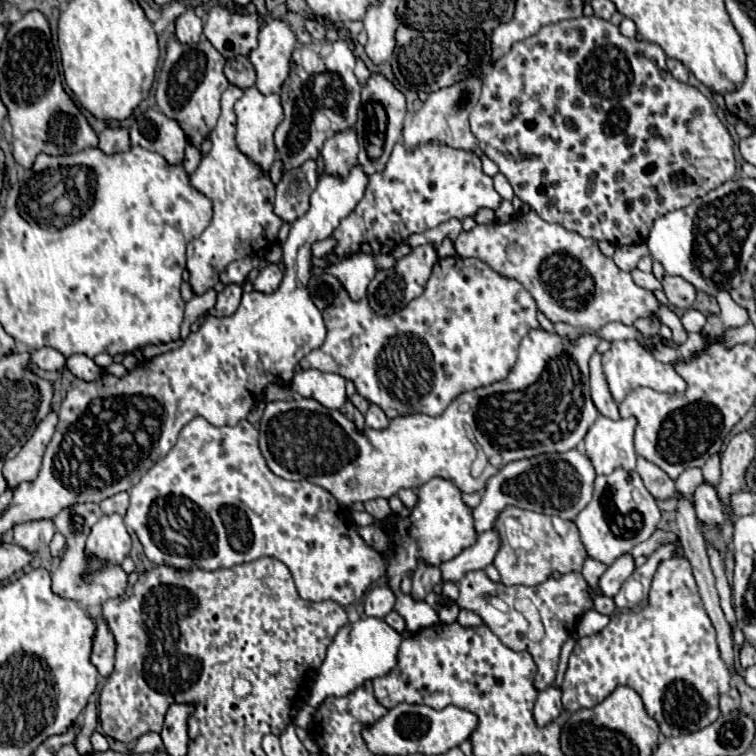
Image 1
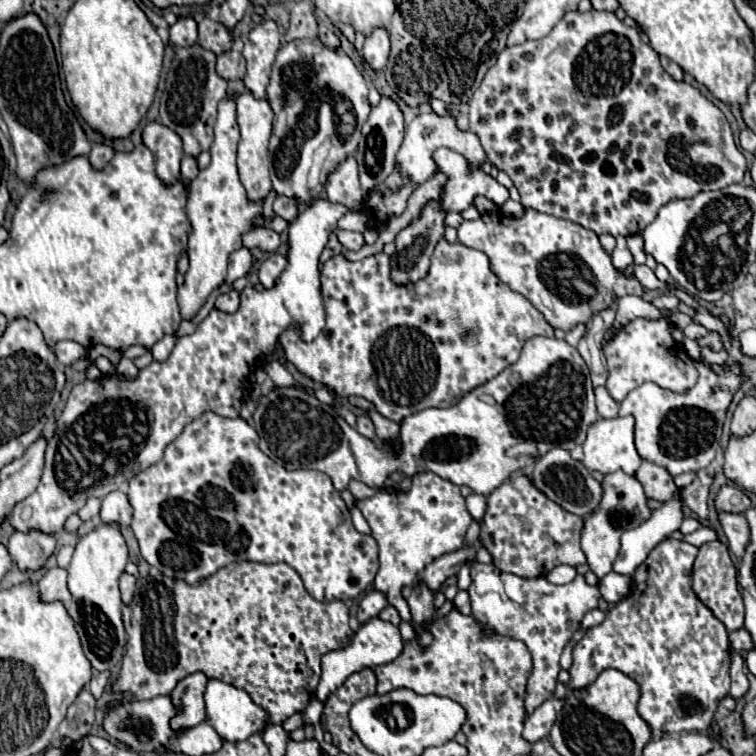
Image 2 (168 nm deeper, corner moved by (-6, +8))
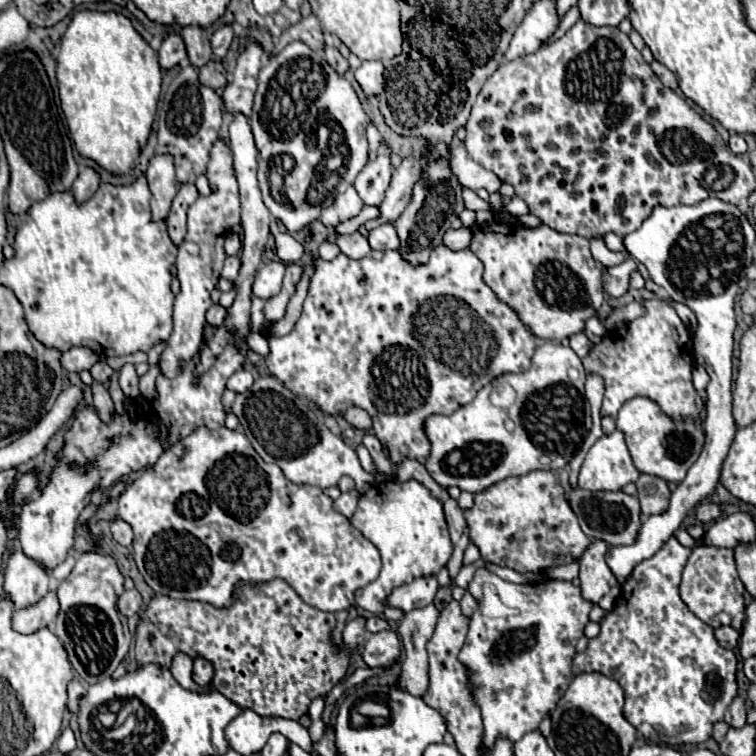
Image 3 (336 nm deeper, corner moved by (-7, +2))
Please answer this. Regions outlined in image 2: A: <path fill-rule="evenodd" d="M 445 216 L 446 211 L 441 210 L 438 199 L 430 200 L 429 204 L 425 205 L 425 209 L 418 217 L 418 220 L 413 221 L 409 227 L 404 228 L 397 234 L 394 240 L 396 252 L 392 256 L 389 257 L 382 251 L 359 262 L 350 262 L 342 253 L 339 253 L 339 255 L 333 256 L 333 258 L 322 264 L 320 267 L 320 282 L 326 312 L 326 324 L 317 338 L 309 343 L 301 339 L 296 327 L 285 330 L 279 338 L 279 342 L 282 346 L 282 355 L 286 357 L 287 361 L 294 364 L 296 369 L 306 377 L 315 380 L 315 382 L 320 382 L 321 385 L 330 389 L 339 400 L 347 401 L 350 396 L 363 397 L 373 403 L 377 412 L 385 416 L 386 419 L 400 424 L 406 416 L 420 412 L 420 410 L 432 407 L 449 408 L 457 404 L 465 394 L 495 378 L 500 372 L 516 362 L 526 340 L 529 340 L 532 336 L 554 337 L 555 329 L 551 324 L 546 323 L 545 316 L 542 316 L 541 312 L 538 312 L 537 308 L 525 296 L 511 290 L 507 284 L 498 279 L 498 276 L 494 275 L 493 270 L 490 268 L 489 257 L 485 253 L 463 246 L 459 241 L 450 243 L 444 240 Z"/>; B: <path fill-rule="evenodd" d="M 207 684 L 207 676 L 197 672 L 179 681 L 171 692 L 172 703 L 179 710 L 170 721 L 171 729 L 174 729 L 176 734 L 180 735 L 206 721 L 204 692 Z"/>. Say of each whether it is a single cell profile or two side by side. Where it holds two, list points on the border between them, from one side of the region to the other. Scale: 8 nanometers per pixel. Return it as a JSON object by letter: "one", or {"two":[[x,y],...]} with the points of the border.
{"A":{"two":[[443,239],[430,255],[426,275],[412,283],[397,285],[390,278],[390,257]]},"B":"one"}

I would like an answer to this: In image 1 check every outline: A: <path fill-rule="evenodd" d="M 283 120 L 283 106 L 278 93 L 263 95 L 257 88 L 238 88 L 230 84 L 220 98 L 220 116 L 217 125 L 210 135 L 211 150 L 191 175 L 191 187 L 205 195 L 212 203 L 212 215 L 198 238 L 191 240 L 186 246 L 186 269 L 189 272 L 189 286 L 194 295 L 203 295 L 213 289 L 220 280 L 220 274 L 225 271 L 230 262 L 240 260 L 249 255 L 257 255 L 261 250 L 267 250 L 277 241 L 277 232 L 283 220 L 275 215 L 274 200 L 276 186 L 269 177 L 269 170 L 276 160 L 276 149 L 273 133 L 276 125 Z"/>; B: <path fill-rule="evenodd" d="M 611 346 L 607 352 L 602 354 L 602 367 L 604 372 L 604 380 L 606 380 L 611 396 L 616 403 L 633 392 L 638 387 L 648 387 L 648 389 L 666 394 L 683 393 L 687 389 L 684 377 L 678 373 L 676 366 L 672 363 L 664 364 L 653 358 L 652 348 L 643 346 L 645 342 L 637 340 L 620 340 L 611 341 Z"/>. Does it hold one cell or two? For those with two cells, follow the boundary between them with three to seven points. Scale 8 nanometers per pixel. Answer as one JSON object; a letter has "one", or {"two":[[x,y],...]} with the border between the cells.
{"A":{"two":[[243,89],[233,105],[236,147],[261,170],[268,173]]},"B":"one"}

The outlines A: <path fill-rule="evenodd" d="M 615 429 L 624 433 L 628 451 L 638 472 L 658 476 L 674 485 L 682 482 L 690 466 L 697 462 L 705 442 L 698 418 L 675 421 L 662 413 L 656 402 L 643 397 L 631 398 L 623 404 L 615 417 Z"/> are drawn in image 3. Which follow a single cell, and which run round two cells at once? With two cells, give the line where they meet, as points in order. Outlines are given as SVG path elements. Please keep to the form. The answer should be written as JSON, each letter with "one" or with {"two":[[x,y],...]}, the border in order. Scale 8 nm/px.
{"A":"one"}

